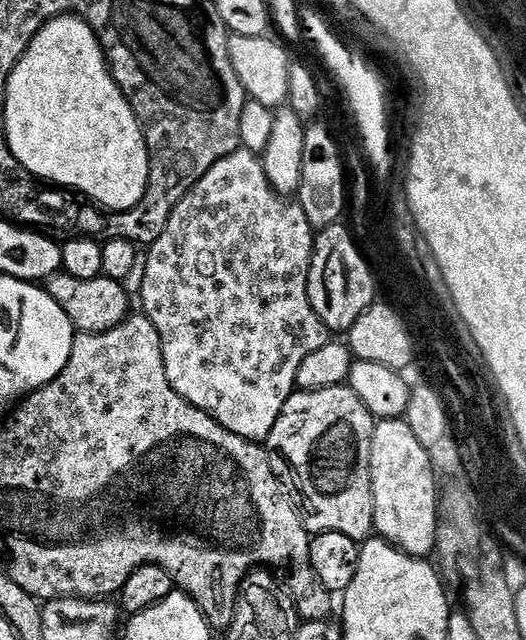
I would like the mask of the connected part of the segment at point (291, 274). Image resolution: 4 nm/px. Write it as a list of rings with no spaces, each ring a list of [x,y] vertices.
[[[245,149],[232,152],[228,157],[216,161],[204,177],[200,177],[197,185],[187,193],[176,205],[176,209],[168,217],[168,225],[156,242],[149,244],[144,255],[142,271],[142,307],[141,310],[156,325],[160,333],[162,352],[164,353],[164,369],[168,373],[168,381],[180,397],[184,397],[196,409],[208,413],[224,429],[244,437],[250,443],[265,444],[272,433],[288,397],[298,387],[300,365],[304,365],[304,357],[308,353],[316,353],[328,341],[328,329],[320,321],[320,317],[312,309],[312,301],[308,301],[308,273],[310,262],[314,260],[314,226],[304,217],[304,209],[293,198],[278,194],[264,173],[264,165],[257,154]]]

